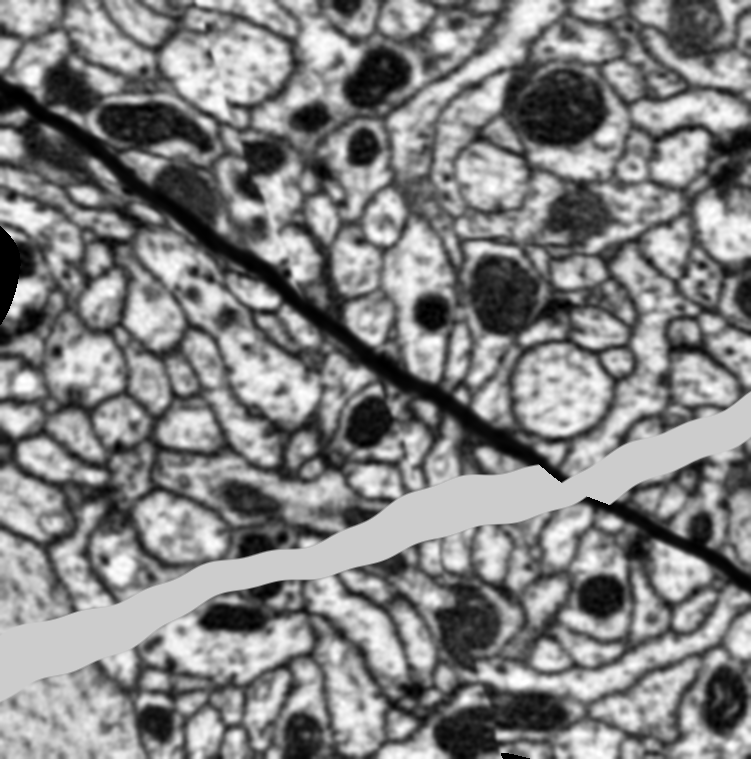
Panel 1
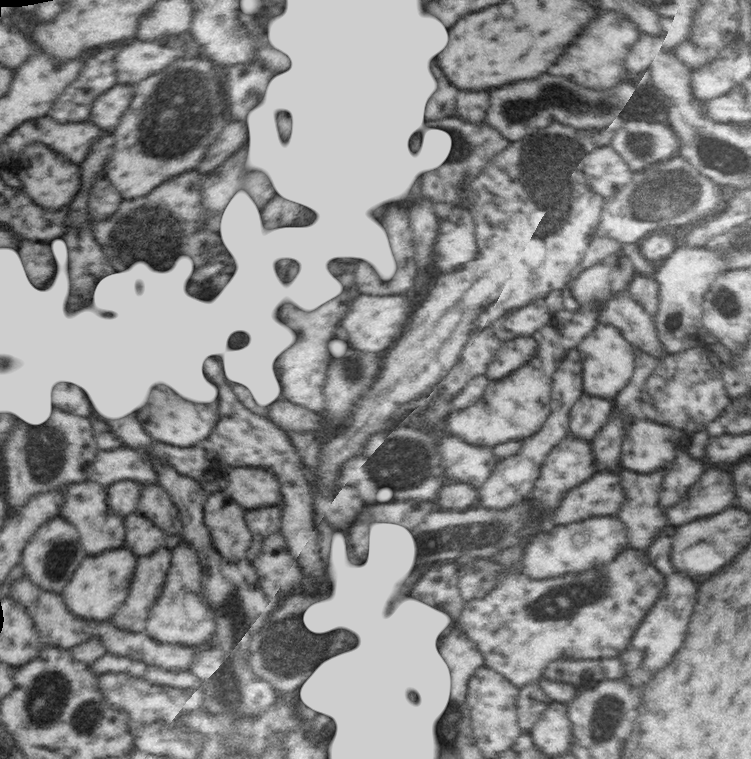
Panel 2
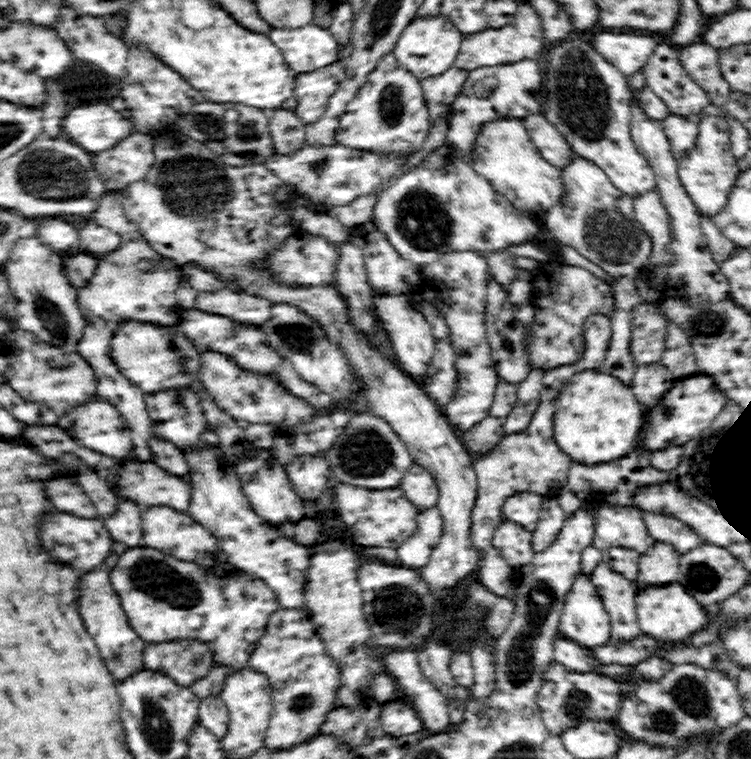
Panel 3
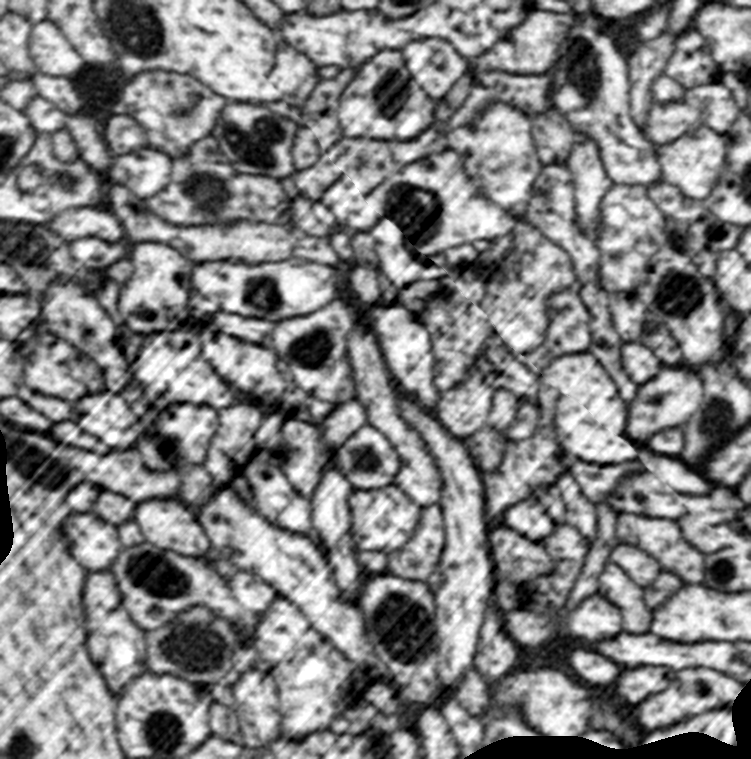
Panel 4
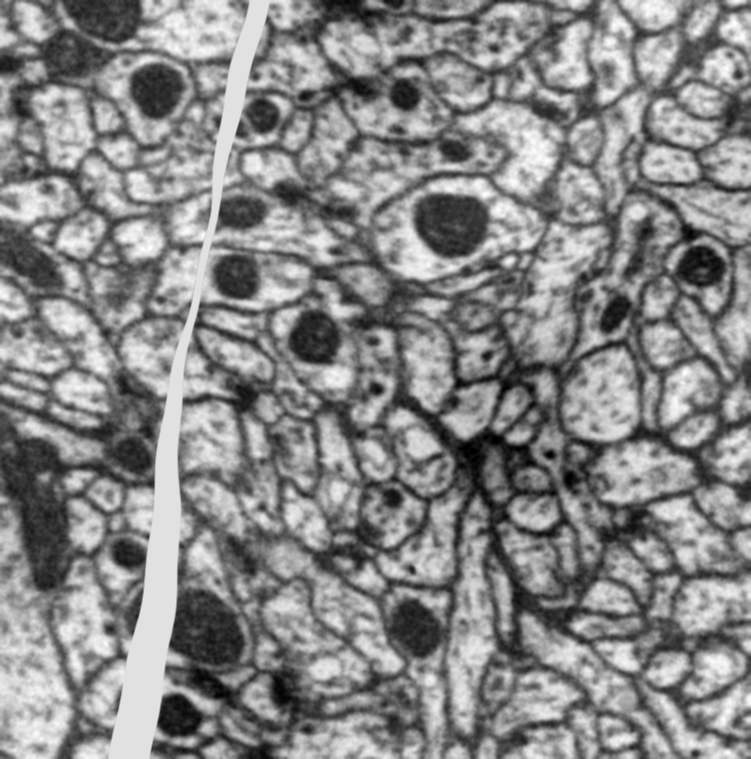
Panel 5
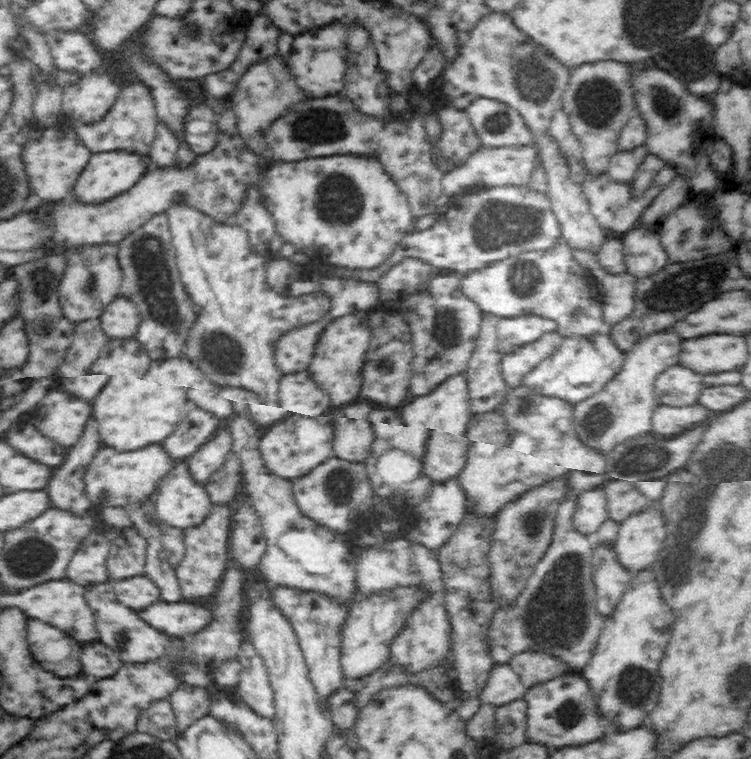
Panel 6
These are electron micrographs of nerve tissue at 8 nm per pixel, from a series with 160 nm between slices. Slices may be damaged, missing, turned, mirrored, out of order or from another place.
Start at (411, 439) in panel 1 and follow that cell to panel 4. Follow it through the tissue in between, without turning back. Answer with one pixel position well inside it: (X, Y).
(420, 478)

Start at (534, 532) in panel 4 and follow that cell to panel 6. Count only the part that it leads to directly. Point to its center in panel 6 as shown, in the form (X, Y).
(178, 502)

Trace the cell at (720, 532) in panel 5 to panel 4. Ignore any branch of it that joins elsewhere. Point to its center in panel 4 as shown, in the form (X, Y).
(663, 539)

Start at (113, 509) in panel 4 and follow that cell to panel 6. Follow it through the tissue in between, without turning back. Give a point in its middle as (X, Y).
(623, 500)

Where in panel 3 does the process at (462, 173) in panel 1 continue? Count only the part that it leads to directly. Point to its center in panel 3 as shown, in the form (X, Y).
(508, 158)

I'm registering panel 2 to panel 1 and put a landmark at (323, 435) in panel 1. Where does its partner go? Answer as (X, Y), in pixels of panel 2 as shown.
(449, 472)

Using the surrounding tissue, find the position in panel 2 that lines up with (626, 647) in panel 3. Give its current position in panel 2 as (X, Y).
(130, 638)

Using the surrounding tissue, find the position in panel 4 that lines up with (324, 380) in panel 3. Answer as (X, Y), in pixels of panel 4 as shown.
(323, 392)

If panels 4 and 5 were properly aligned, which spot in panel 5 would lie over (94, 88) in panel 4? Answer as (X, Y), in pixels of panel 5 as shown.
(63, 67)

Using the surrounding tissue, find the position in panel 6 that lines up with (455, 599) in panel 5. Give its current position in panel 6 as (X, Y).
(289, 598)

